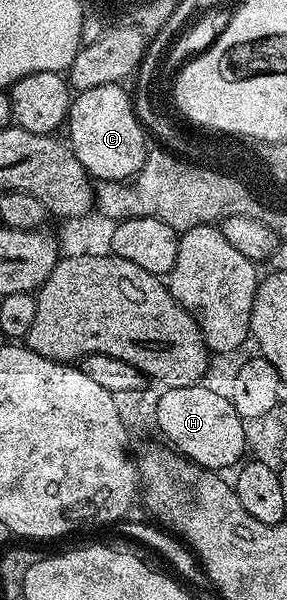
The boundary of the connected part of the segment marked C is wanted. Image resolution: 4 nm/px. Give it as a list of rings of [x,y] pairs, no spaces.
[[[95,83],[92,89],[87,89],[83,94],[76,96],[71,102],[71,109],[67,113],[65,130],[71,136],[69,147],[74,151],[75,158],[87,168],[88,174],[99,181],[125,181],[132,177],[145,163],[149,152],[147,145],[148,130],[136,113],[135,102],[132,94],[126,93],[119,83]]]

